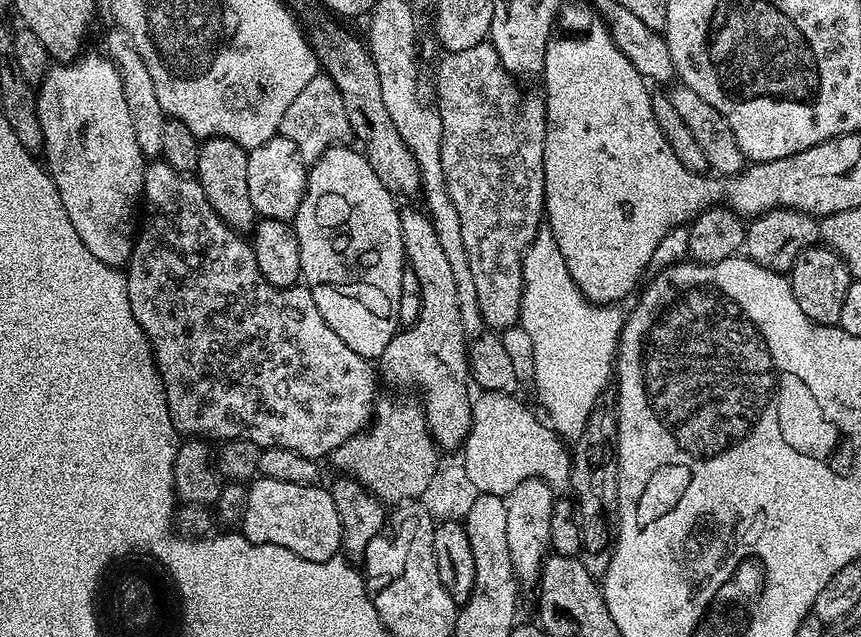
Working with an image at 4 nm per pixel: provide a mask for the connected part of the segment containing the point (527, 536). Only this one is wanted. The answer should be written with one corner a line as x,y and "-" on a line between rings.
538,478
522,482
506,497
506,547
510,549
510,562
517,585
535,585
539,581
540,567
550,552
550,514
556,502
553,488

